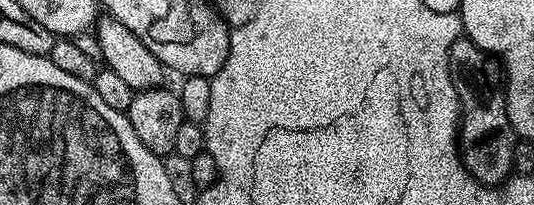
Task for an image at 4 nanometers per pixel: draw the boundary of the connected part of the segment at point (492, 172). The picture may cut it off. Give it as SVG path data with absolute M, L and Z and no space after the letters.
M468 37L458 38L450 49L450 75L458 93L460 153L466 171L484 186L498 188L514 170L516 135L506 111L504 67L497 58Z

